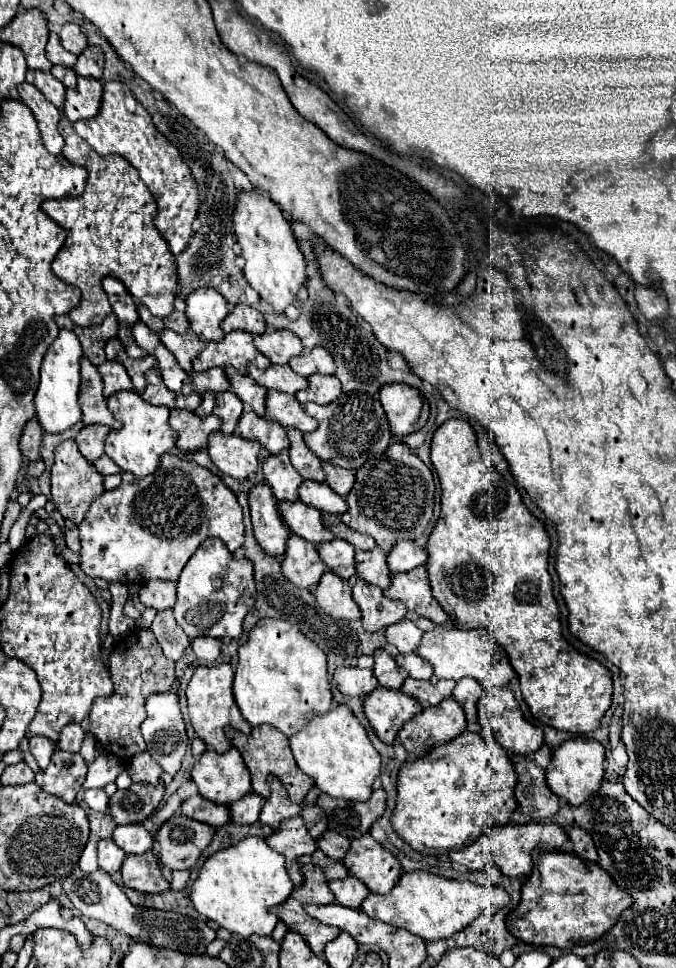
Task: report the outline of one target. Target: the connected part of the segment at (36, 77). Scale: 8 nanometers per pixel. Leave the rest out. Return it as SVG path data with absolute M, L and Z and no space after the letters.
M27 71L27 83L33 83L57 109L63 109L63 103L65 103L65 87L51 73Z

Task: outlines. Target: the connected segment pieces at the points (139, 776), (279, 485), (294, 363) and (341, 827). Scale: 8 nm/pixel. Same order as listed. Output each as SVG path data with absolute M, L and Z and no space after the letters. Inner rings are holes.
M147 751L135 755L135 759L127 763L125 769L133 781L141 781L141 783L159 783L159 777L163 773L159 763L153 761L153 757Z
M271 455L263 461L263 473L265 483L273 489L275 497L279 501L297 501L297 489L303 483L303 477L295 471L295 467L289 461L283 461L277 455Z
M315 347L313 351L305 351L301 357L291 359L289 367L303 377L309 377L313 373L321 373L321 375L333 375L335 373L333 357L323 347Z
M377 789L365 803L349 803L343 799L333 799L329 795L319 795L317 805L327 813L329 829L345 835L347 839L355 839L365 835L371 825L383 815L387 807L387 793L383 789Z

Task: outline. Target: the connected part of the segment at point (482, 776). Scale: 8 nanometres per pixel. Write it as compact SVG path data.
M463 731L457 739L437 745L425 757L407 761L399 771L397 781L397 805L393 813L393 827L405 843L423 855L439 855L451 849L463 849L479 839L493 825L507 825L517 801L513 795L517 773L505 749L495 741L487 741L483 733Z

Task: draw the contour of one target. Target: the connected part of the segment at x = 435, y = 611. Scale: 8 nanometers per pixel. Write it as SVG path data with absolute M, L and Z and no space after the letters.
M417 567L409 573L393 573L391 587L385 589L383 595L389 599L403 601L409 611L415 611L417 615L431 619L435 625L443 625L449 621L447 613L431 595L425 567Z

